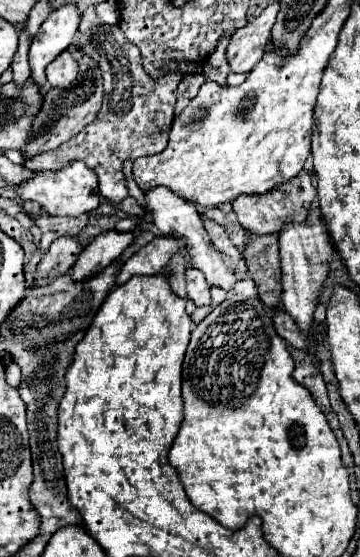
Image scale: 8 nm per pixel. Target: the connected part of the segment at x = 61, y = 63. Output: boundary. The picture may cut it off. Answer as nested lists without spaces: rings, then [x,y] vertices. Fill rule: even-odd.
[[[70,51],[60,53],[48,67],[46,67],[46,77],[50,87],[58,89],[68,89],[72,81],[78,75],[78,61],[72,57]]]

